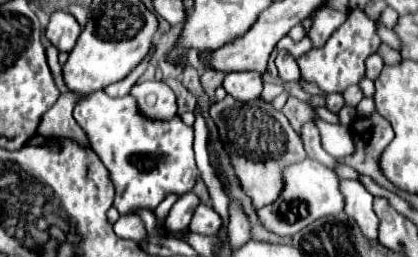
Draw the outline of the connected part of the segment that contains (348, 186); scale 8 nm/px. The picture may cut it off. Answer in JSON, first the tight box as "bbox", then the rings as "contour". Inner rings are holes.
{"bbox":[341,180,379,240],"contour":[[[341,180],[341,192],[345,196],[345,212],[355,218],[365,238],[379,240],[379,222],[373,212],[373,196],[357,180]]]}

